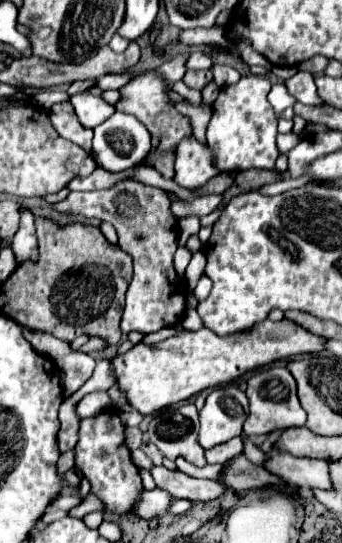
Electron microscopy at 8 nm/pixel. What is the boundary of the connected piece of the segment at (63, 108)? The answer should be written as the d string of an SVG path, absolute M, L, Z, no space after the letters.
M56 103L50 107L50 121L56 127L56 131L68 139L74 141L76 145L80 145L84 151L91 153L92 151L92 129L82 127L82 123L78 121L74 107L68 103Z

